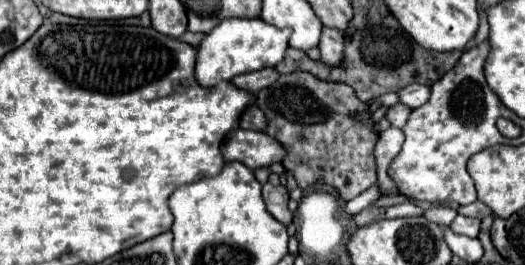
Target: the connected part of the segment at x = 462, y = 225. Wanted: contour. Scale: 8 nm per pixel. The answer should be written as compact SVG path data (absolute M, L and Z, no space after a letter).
M456 216L454 222L450 224L450 230L454 234L464 234L470 238L478 238L480 232L480 218L468 218L468 216Z

